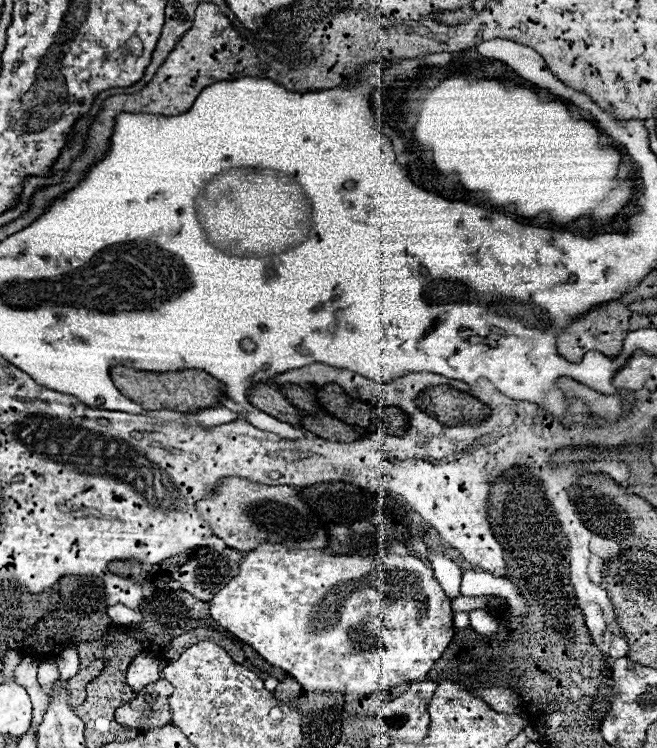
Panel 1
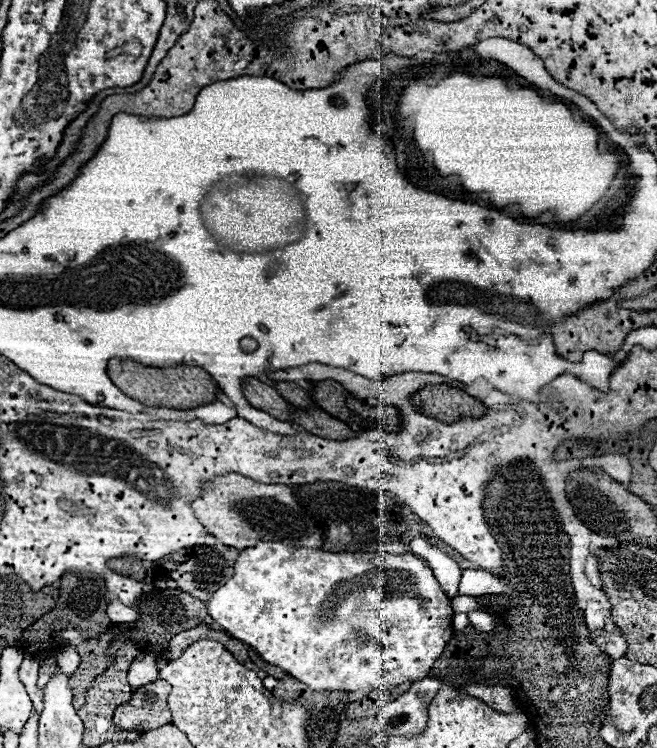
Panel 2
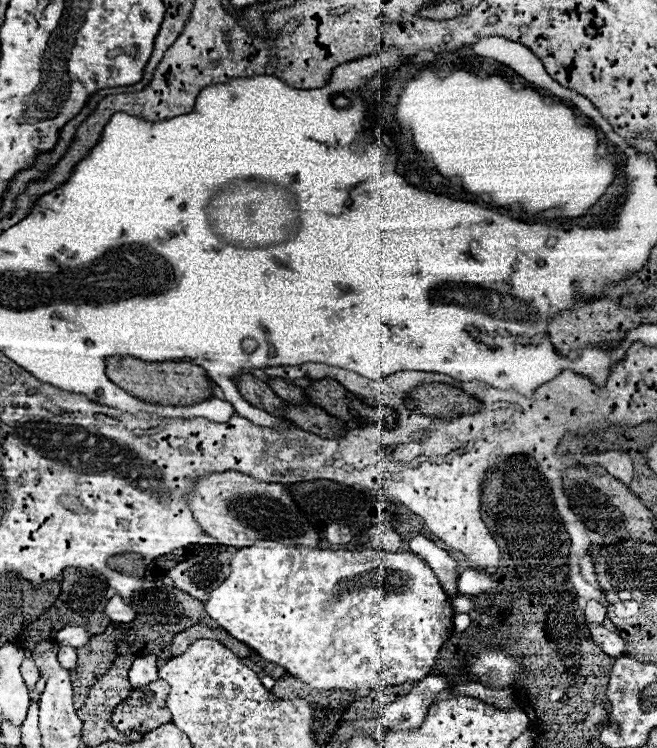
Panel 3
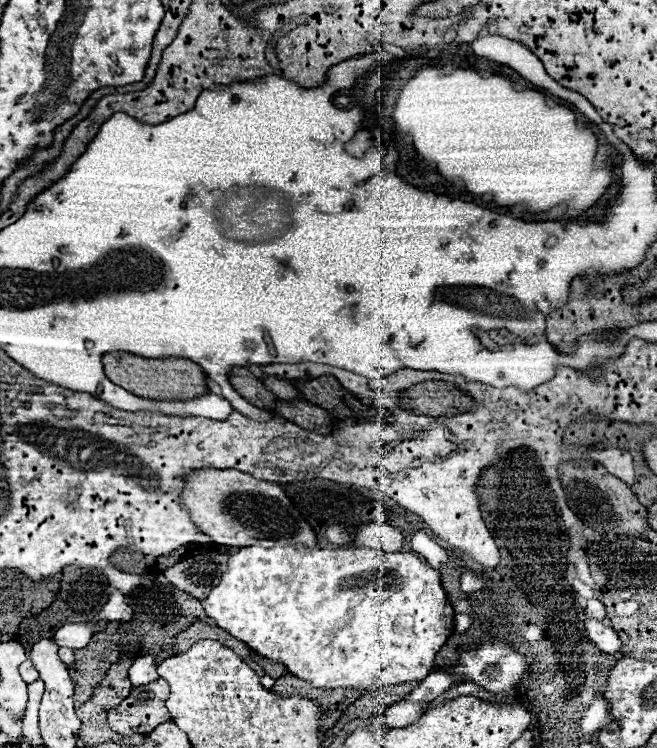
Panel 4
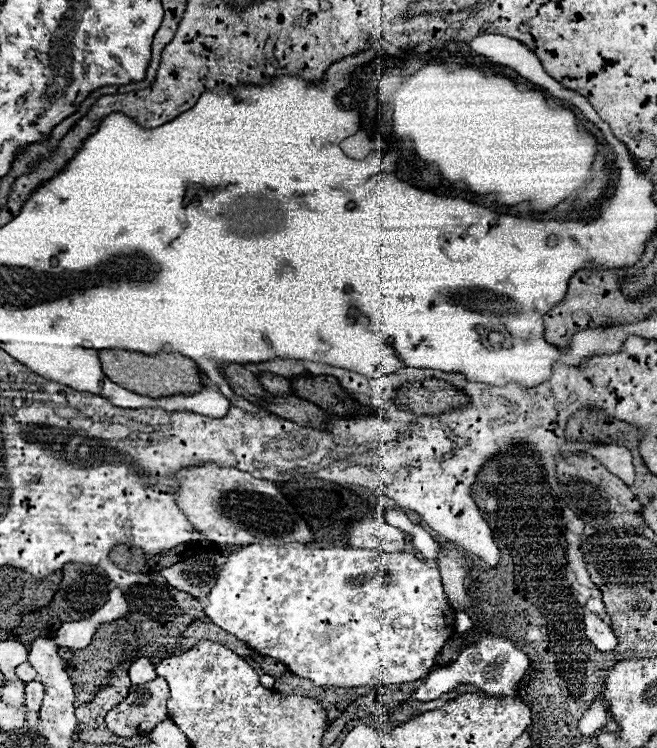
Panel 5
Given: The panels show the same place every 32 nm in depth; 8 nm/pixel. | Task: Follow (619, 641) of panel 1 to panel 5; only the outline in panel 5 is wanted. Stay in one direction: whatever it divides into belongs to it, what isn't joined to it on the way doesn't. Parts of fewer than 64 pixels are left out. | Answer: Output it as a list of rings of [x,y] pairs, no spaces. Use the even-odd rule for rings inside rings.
[[[586,614],[584,624],[586,624],[586,636],[588,636],[588,640],[600,652],[614,652],[614,648],[618,646],[618,638],[616,638],[614,630],[608,624],[604,624],[594,614]]]

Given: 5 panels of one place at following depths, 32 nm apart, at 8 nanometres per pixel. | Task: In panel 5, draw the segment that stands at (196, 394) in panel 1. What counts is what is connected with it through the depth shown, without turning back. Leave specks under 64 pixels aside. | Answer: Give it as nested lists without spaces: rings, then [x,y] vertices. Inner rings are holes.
[[[104,350],[100,354],[104,374],[120,384],[126,390],[132,390],[142,396],[150,398],[162,398],[162,396],[176,396],[176,394],[196,394],[204,388],[202,384],[202,372],[196,362],[182,354],[156,354],[156,356],[144,356],[134,354],[128,350]]]

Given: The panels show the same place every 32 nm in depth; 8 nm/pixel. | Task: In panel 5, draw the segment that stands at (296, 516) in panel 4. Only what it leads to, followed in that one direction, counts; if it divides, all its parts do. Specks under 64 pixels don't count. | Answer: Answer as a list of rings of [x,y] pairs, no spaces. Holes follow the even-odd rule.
[[[192,466],[176,474],[180,484],[176,492],[176,502],[180,510],[188,516],[190,524],[208,536],[216,544],[250,546],[260,540],[276,542],[302,542],[312,544],[314,534],[304,522],[304,518],[290,506],[280,488],[274,482],[258,480],[248,472],[236,468],[206,470],[206,466]]]

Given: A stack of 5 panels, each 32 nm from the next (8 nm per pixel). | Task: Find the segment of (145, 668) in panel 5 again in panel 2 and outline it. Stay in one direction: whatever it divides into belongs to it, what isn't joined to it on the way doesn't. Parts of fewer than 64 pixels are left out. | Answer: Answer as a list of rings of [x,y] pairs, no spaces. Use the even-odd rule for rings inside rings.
[[[140,654],[136,656],[136,660],[132,662],[130,670],[128,670],[128,684],[134,688],[146,686],[150,682],[156,682],[158,676],[158,660],[154,654]]]

